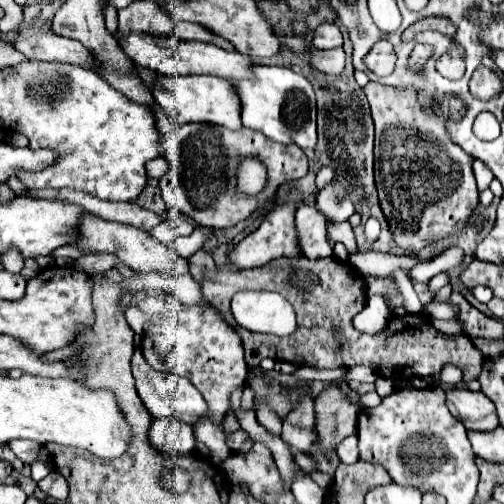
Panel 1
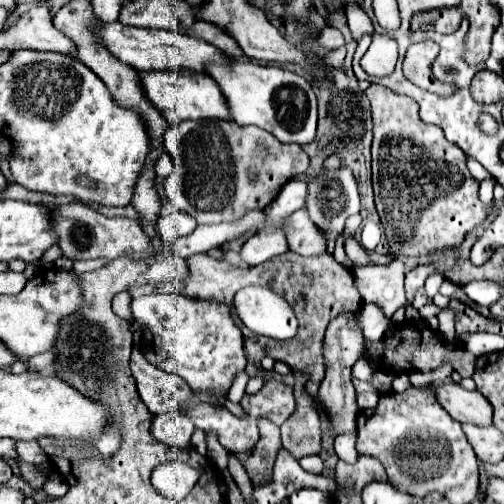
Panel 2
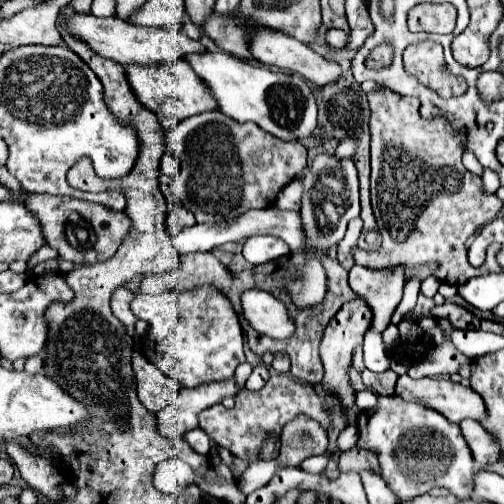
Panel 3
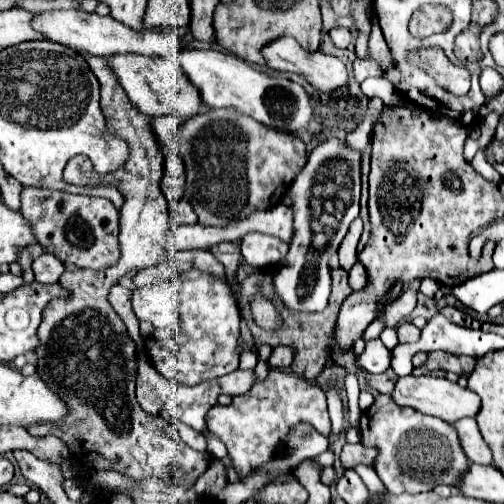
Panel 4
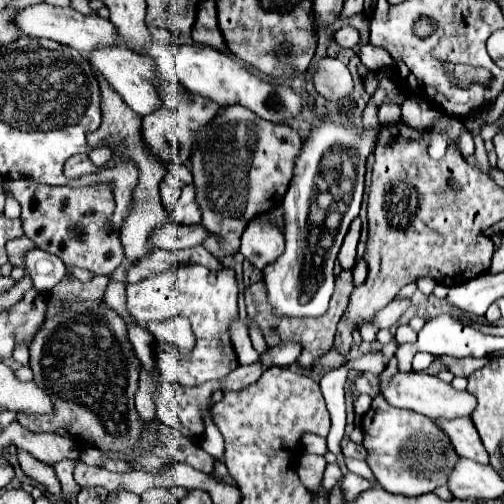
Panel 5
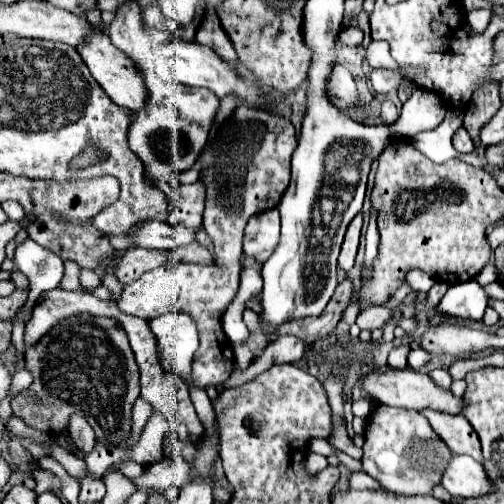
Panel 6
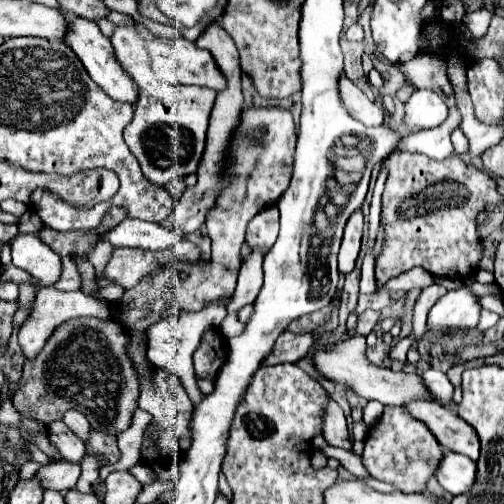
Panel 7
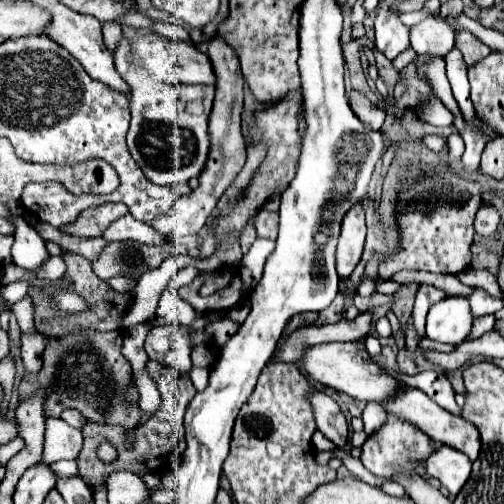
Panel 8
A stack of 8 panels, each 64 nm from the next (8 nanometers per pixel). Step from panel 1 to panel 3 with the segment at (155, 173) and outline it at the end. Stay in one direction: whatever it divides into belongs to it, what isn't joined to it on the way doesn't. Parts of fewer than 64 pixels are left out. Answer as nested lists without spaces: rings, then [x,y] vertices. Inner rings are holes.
[[[166,152],[164,156],[162,156],[162,164],[160,164],[162,168],[162,174],[166,174],[166,176],[170,176],[170,178],[174,178],[176,174],[178,174],[178,162],[176,162],[176,158],[170,154],[170,152]]]

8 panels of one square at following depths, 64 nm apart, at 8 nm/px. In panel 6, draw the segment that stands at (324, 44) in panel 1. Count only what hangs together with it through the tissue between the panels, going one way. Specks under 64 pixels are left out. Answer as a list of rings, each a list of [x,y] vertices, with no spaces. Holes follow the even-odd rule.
[[[346,26],[346,28],[342,28],[342,32],[340,32],[340,36],[338,36],[338,40],[344,42],[344,44],[348,44],[348,46],[360,46],[363,38],[362,30],[356,26]]]

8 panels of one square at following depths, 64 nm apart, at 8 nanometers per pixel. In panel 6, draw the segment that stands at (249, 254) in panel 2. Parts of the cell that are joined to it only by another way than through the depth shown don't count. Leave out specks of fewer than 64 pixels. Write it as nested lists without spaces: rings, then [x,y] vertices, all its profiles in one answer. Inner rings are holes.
[[[268,210],[252,216],[244,232],[244,254],[262,265],[274,252],[280,238],[280,214]]]

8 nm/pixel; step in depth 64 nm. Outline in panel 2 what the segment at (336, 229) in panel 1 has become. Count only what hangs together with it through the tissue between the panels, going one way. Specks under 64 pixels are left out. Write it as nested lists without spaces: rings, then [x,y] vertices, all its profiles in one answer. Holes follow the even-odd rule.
[[[347,238],[345,240],[345,250],[346,254],[352,258],[352,262],[360,262],[360,264],[368,264],[368,252],[366,250],[362,250],[360,246],[358,246],[358,242],[355,238]]]

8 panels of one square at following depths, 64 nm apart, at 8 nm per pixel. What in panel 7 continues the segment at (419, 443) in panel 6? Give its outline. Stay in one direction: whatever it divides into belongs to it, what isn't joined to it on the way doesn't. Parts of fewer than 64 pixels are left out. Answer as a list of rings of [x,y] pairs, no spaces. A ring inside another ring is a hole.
[[[386,406],[382,418],[374,428],[370,428],[364,440],[362,462],[372,478],[398,484],[400,492],[420,492],[426,488],[426,480],[434,474],[436,464],[440,462],[442,450],[438,440],[428,432],[420,420],[408,416],[404,408]]]

